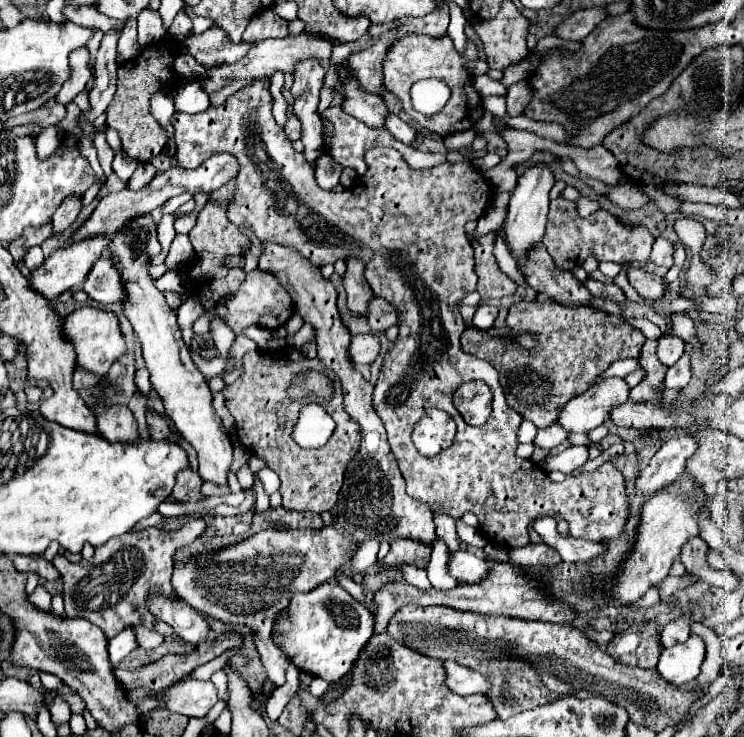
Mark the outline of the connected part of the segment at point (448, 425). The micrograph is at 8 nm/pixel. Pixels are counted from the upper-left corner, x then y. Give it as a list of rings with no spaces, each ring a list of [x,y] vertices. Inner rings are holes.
[[[429,409],[413,429],[413,443],[425,457],[439,455],[453,445],[457,433],[455,421],[441,409]]]

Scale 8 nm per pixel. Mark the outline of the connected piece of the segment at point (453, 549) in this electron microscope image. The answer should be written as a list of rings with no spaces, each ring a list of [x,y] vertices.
[[[439,513],[439,517],[435,517],[435,533],[439,539],[445,541],[447,549],[449,549],[449,557],[461,549],[461,539],[455,531],[455,519],[453,517],[443,517],[443,513]]]

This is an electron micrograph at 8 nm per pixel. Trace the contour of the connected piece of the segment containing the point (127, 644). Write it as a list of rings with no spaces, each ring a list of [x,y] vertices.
[[[131,627],[123,629],[119,635],[115,635],[113,639],[109,639],[109,645],[107,645],[107,651],[109,651],[109,659],[113,663],[113,667],[119,667],[119,663],[133,651],[137,649],[139,643],[137,643],[137,637],[135,637],[135,631]]]

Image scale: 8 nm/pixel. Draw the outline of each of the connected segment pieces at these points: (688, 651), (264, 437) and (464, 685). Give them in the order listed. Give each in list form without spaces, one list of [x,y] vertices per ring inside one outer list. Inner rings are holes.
[[[691,635],[687,643],[677,643],[669,649],[663,649],[657,671],[665,681],[675,685],[687,685],[699,675],[699,667],[705,657],[705,643]]]
[[[285,347],[281,353],[249,351],[243,355],[241,363],[244,374],[234,383],[223,387],[227,409],[235,419],[239,441],[243,443],[243,447],[247,447],[249,453],[263,459],[267,467],[279,475],[281,479],[279,493],[283,497],[283,509],[311,511],[311,513],[333,509],[337,503],[339,489],[343,485],[345,469],[349,461],[355,457],[355,453],[359,451],[359,441],[361,441],[359,425],[351,421],[351,417],[343,409],[341,381],[333,375],[333,383],[335,383],[333,401],[315,398],[315,402],[323,406],[337,423],[331,439],[327,441],[325,447],[305,449],[293,441],[293,427],[299,419],[299,411],[312,402],[312,399],[303,398],[299,401],[291,401],[291,398],[287,396],[287,389],[291,384],[293,373],[317,369],[319,359],[307,359],[297,349]],[[329,445],[333,445],[333,455],[327,455]]]
[[[445,663],[445,685],[457,695],[485,693],[489,683],[477,671],[471,671],[459,663]]]

